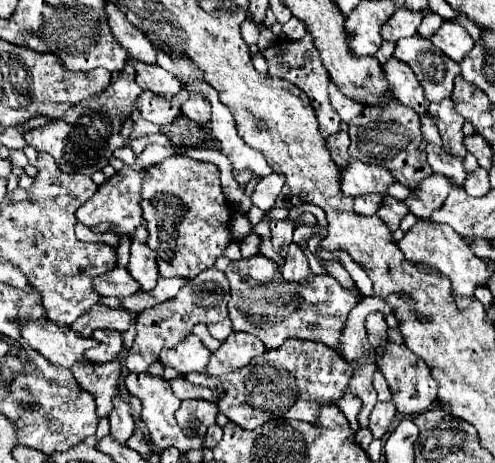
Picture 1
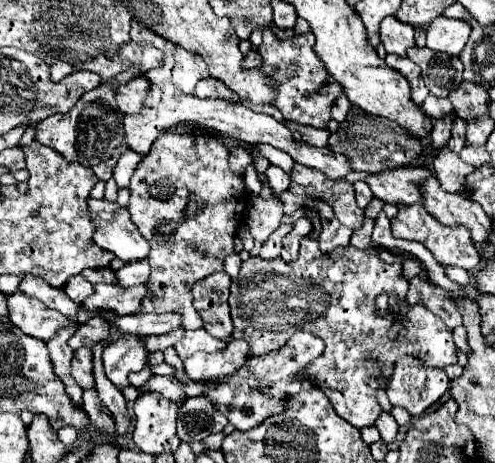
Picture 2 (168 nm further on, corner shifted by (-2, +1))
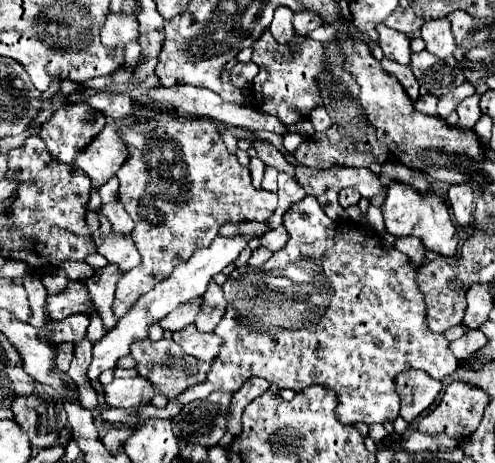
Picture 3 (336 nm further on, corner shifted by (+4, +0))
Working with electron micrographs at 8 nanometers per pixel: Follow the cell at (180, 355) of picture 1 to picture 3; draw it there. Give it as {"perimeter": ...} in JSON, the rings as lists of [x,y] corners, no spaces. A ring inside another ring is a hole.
{"perimeter":[[[186,326],[184,330],[178,330],[172,334],[174,342],[180,344],[184,348],[186,354],[204,360],[204,362],[214,362],[214,358],[220,354],[220,346],[222,346],[222,338],[218,338],[216,334],[204,334],[198,332],[198,328]]]}

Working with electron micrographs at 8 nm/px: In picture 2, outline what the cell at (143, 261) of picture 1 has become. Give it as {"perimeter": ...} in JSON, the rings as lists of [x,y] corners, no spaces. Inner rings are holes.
{"perimeter":[[[146,259],[136,261],[136,263],[126,263],[124,267],[120,267],[116,271],[116,277],[118,277],[118,283],[124,285],[124,287],[146,283],[148,277],[150,277],[150,265],[148,265]]]}

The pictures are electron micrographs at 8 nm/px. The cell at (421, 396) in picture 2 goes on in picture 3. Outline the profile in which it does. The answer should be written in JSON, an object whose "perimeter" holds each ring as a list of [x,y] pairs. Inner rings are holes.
{"perimeter":[[[408,370],[396,376],[396,394],[400,396],[400,416],[410,424],[438,396],[442,382],[424,374],[424,370]]]}

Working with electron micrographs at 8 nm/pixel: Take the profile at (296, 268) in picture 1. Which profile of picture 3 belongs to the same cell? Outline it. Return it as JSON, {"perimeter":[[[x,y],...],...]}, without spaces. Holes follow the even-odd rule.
{"perimeter":[[[280,226],[280,228],[276,228],[276,230],[270,230],[270,232],[266,232],[266,234],[260,238],[260,244],[262,244],[264,248],[272,250],[272,252],[280,250],[286,242],[288,242],[288,232],[286,232],[284,226]]]}

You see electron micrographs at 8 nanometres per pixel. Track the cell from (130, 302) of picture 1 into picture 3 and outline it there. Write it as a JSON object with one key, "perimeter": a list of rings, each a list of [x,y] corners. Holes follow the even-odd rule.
{"perimeter":[[[70,280],[66,290],[58,292],[58,294],[50,294],[46,298],[44,310],[48,310],[48,318],[62,320],[76,312],[82,312],[82,314],[92,312],[94,304],[90,302],[90,294],[88,294],[86,286],[80,284],[78,280]]]}

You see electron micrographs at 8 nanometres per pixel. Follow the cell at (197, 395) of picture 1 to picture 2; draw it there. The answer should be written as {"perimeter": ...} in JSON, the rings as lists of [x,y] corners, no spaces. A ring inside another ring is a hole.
{"perimeter":[[[152,375],[148,383],[144,383],[140,387],[140,391],[158,391],[160,395],[176,401],[176,403],[184,403],[188,397],[184,393],[184,383],[178,381],[176,377],[164,377],[164,375]]]}

